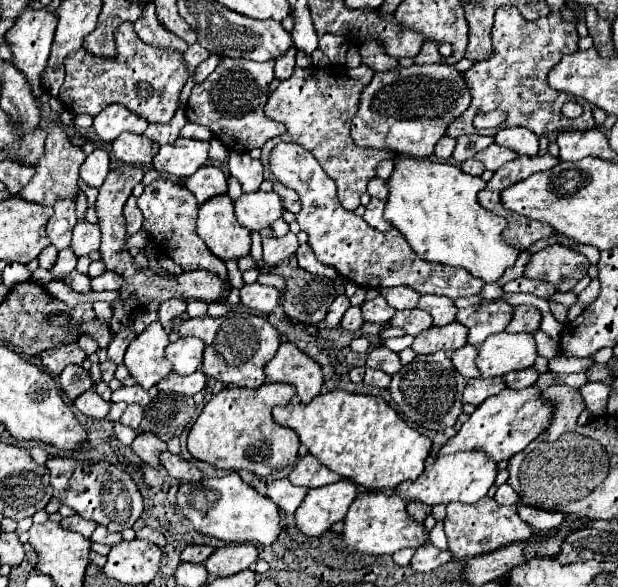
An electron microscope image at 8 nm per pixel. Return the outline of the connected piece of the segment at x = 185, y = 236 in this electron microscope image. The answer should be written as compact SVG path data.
M158 178L144 188L142 196L138 198L138 208L144 216L144 230L152 236L154 244L162 248L184 270L208 270L218 274L220 278L228 278L226 264L218 260L210 250L206 250L206 244L202 244L202 238L196 234L194 220L198 216L198 202L194 194L186 190L186 186Z

